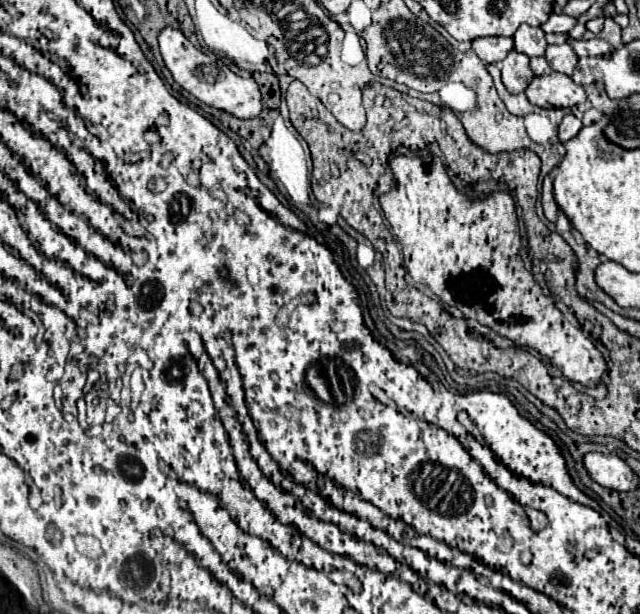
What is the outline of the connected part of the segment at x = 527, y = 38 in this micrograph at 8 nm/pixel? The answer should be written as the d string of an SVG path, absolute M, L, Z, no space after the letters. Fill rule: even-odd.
M521 24L513 34L515 50L527 56L543 56L545 54L545 32L541 28L533 28L529 24Z

